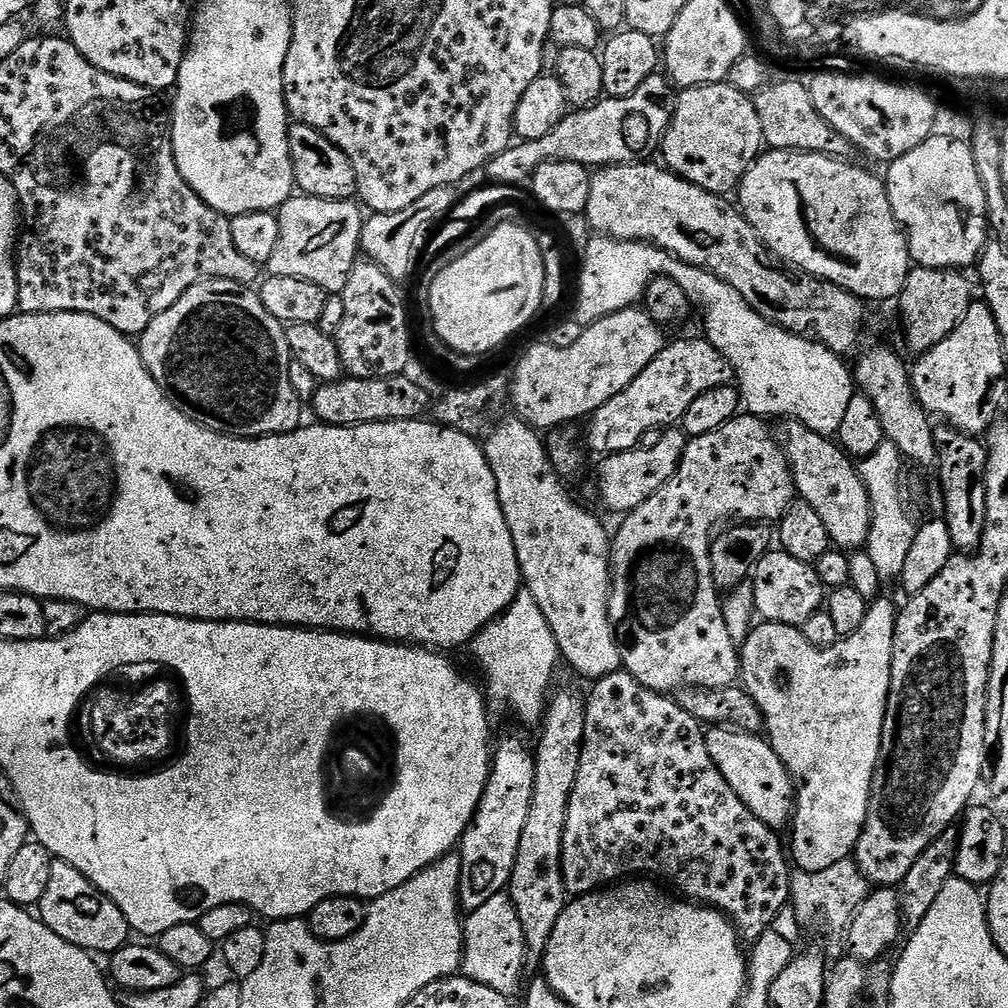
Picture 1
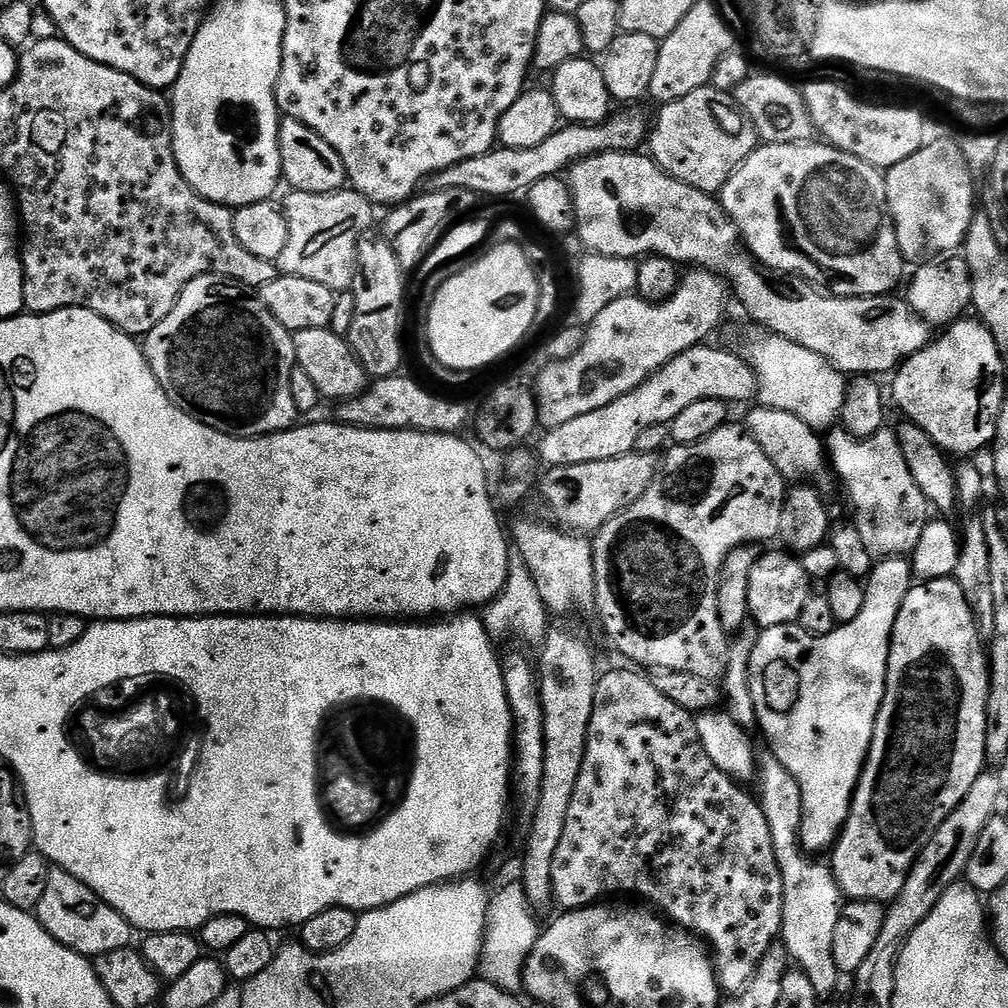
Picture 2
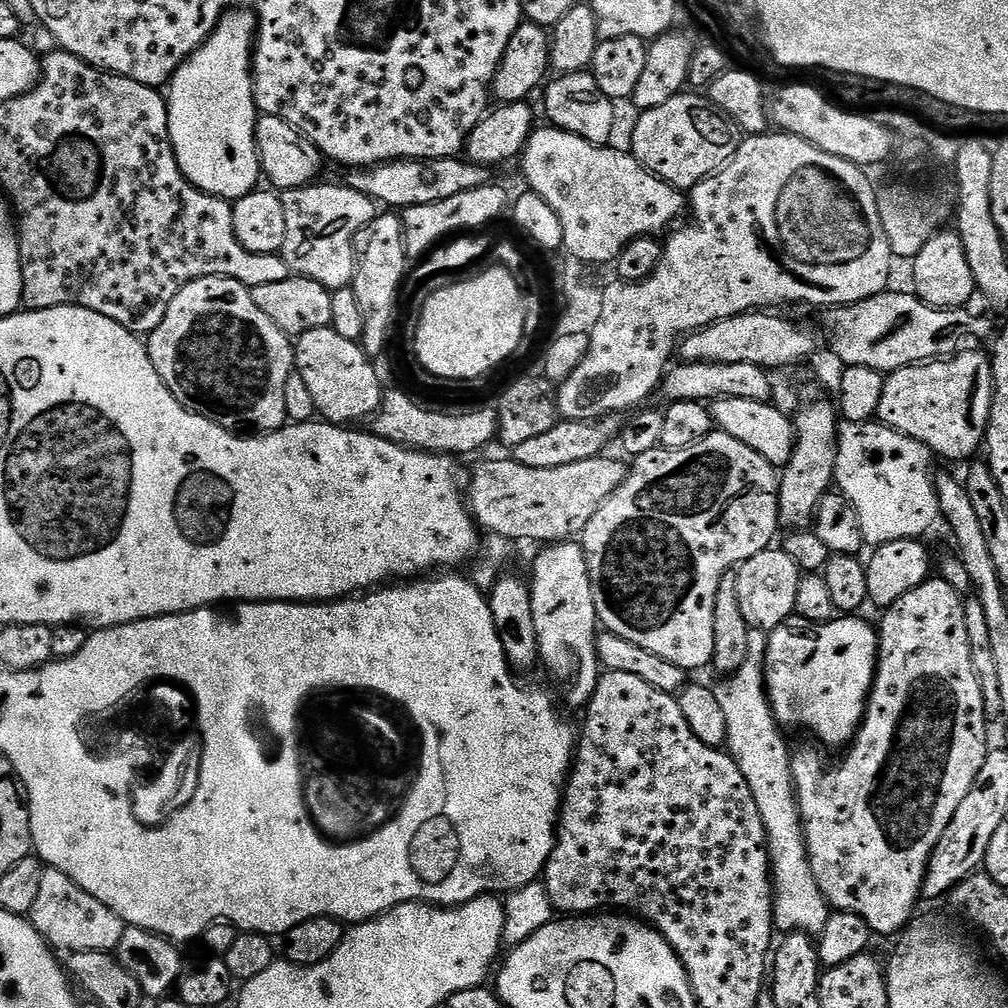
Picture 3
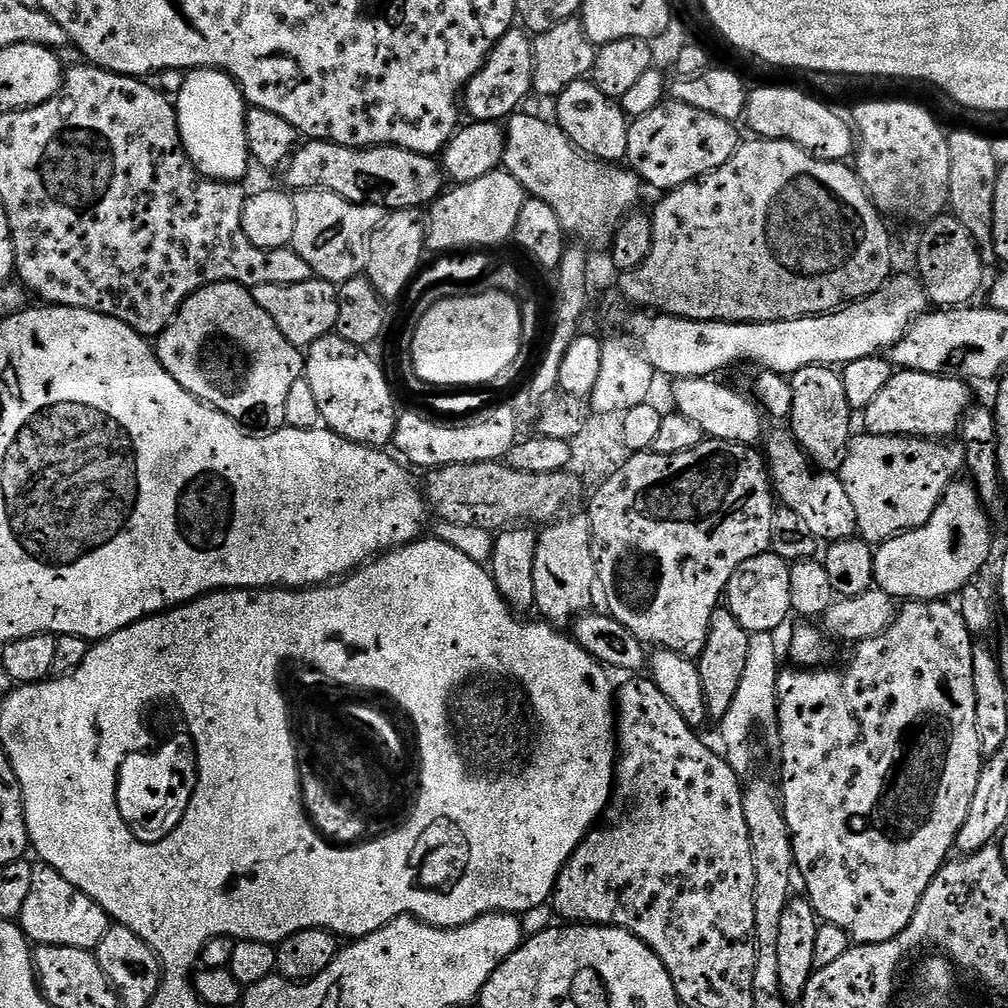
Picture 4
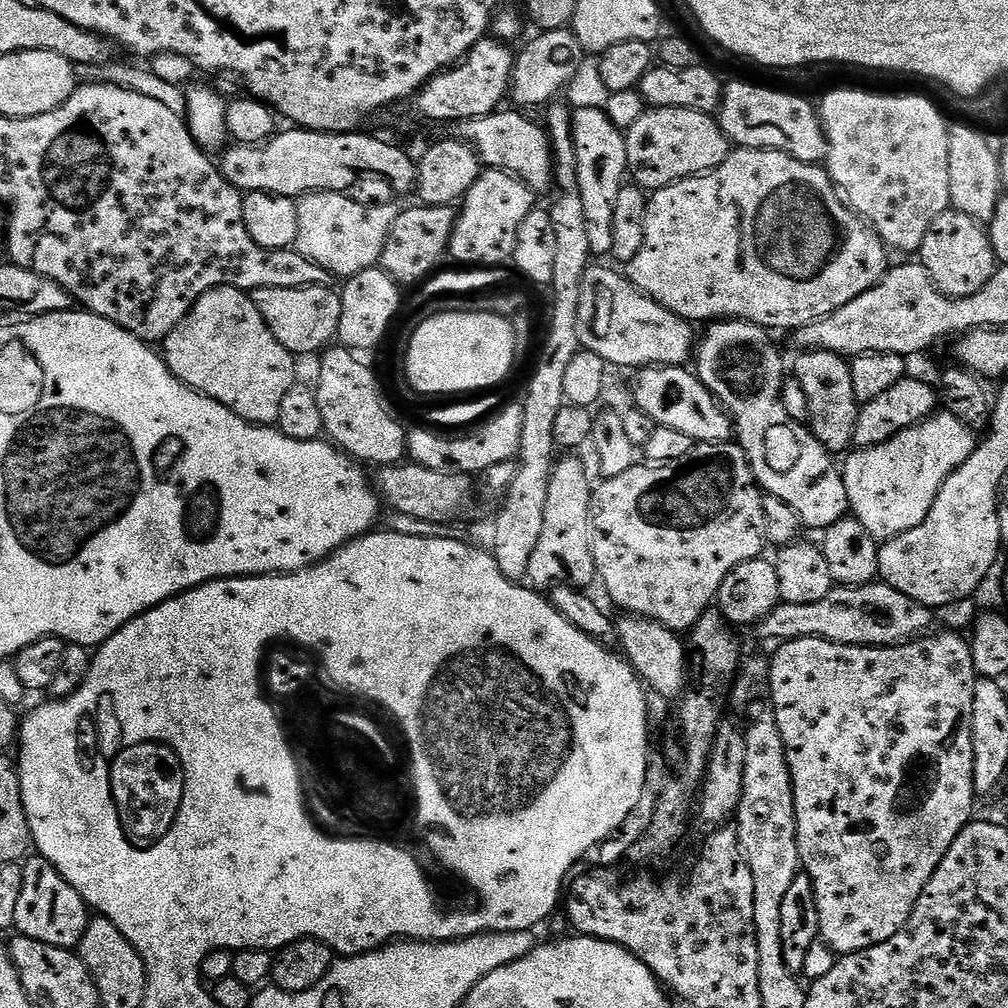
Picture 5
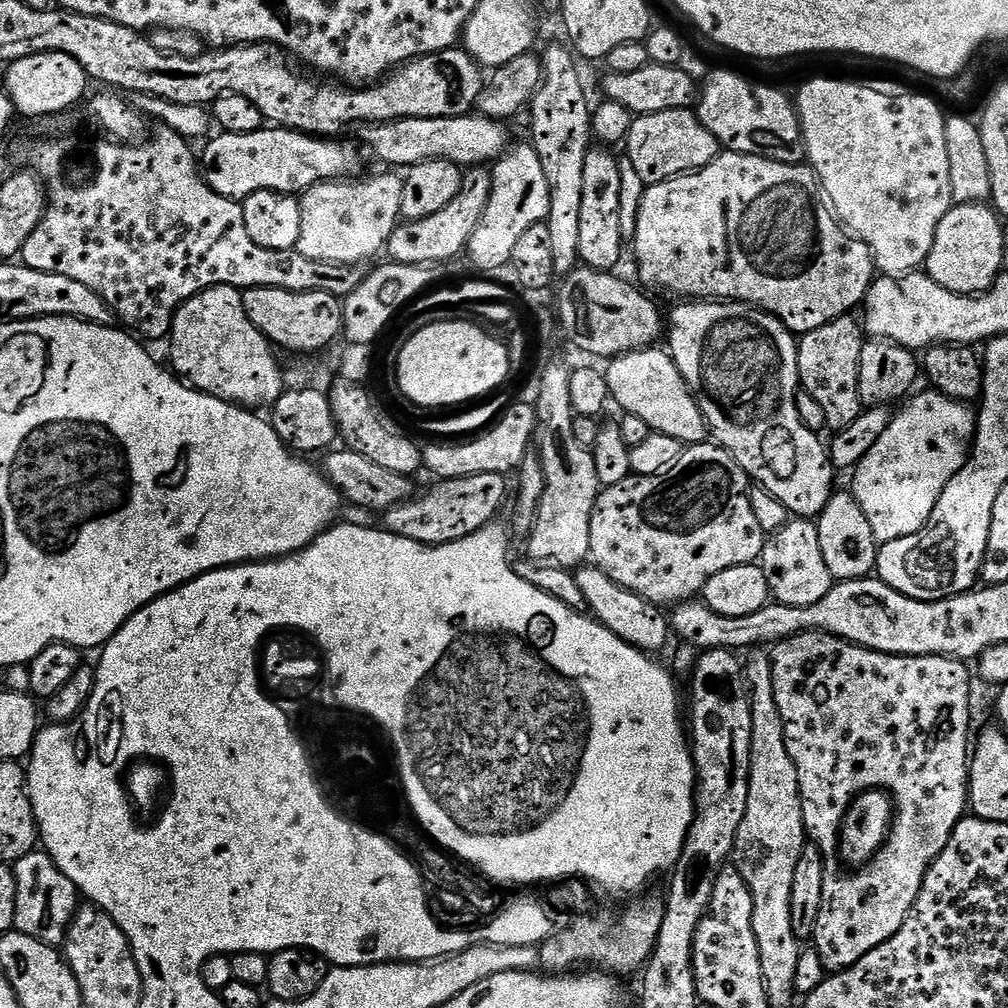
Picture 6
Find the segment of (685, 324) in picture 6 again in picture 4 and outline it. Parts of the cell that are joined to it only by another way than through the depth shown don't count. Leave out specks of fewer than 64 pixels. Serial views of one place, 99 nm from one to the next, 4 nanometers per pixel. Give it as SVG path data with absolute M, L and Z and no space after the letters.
M784 426L777 428L780 428L777 432L769 431L766 436L766 463L779 503L794 510L794 514L806 522L810 534L814 534L821 542L853 539L858 532L858 514L854 514L854 502L850 502L850 494L846 494L846 486L839 475L814 470L812 461L791 431Z

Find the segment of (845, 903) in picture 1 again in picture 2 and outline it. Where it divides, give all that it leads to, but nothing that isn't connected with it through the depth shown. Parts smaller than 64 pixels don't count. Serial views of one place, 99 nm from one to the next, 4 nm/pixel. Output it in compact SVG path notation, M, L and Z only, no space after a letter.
M771 754L761 755L758 760L758 799L760 808L766 814L766 822L770 822L770 838L774 842L774 854L778 858L778 870L782 870L782 886L784 887L784 909L782 910L782 926L780 934L785 950L795 965L813 983L814 992L822 1002L828 1002L837 986L840 973L834 962L834 926L838 926L840 909L844 907L846 900L840 891L838 882L834 878L831 867L827 863L815 864L815 859L809 858L804 849L800 847L800 823L804 807L802 806L802 790L798 790L798 782L778 762L778 758Z

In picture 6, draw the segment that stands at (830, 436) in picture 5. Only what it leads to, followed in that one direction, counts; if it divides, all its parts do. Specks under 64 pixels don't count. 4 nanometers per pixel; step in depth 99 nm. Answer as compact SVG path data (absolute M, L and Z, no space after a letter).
M855 315L839 316L836 320L826 322L826 326L818 326L818 330L803 333L798 340L798 374L803 391L809 392L818 406L822 406L822 414L826 414L826 425L833 433L841 432L854 418L858 418L862 411L860 403L860 387L858 386L858 370L862 362L862 346L866 333L859 319Z

